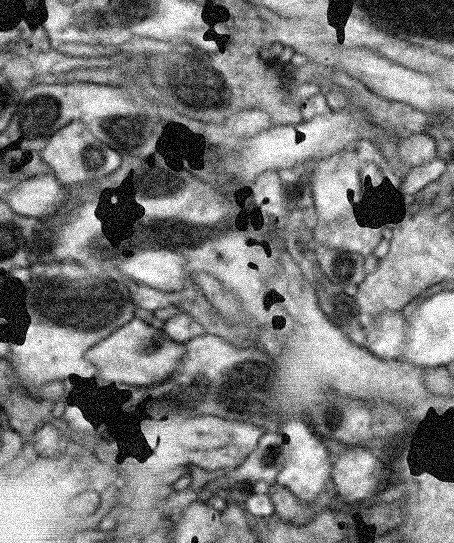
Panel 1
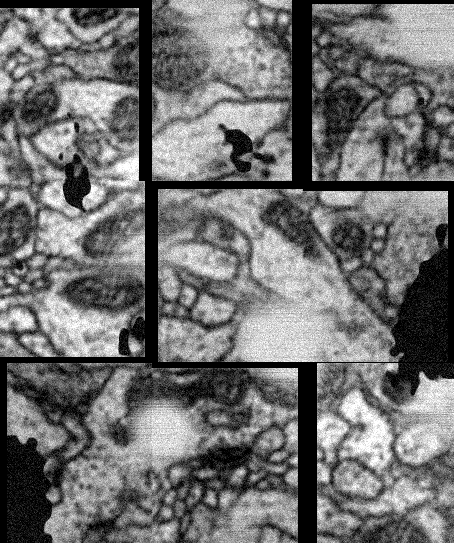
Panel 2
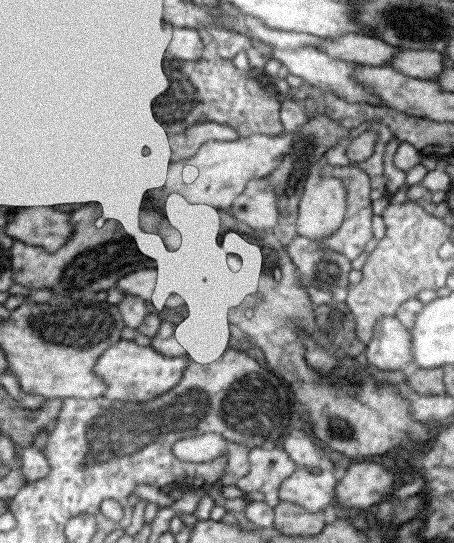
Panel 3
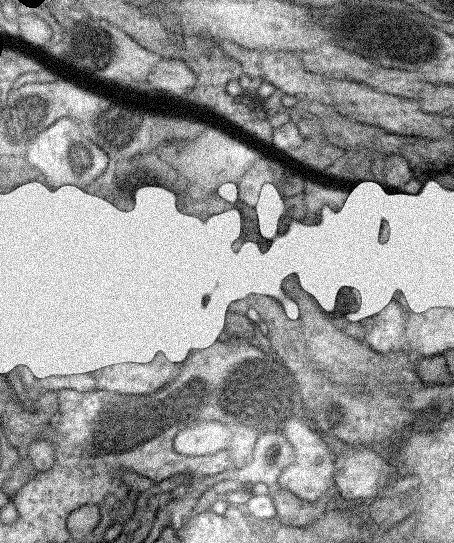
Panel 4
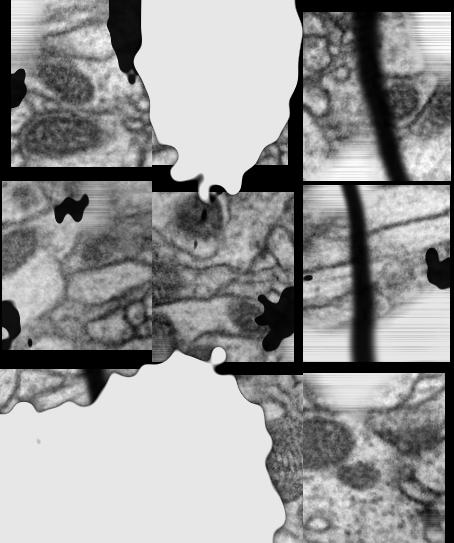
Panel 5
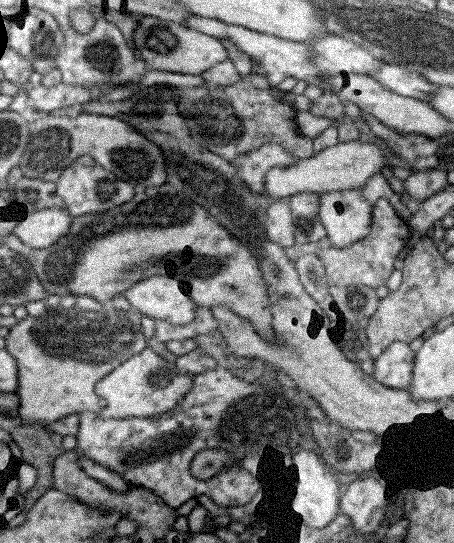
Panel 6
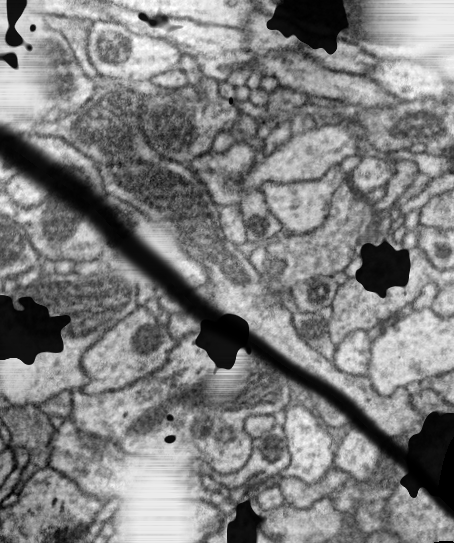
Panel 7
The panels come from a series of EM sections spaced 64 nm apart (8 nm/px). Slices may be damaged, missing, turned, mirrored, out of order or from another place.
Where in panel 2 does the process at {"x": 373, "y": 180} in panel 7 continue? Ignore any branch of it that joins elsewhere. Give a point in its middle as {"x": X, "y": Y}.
{"x": 441, "y": 117}

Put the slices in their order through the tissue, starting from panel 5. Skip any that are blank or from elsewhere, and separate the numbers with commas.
5, 2, 3, 4, 1, 6, 7

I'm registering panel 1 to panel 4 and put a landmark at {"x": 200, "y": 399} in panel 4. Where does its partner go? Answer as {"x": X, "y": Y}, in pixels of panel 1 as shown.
{"x": 204, "y": 394}

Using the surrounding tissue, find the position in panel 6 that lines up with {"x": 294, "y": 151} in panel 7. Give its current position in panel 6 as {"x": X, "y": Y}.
{"x": 340, "y": 160}

